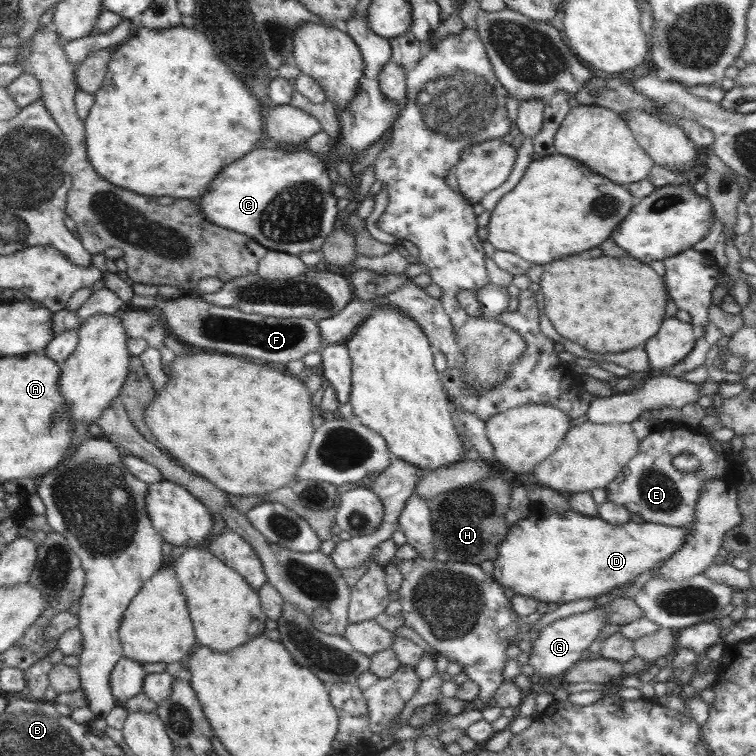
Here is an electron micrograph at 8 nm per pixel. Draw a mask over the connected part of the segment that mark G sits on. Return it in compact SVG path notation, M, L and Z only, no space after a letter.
M599 607L582 612L582 614L572 614L572 616L550 622L546 628L540 631L538 638L532 643L529 663L534 668L534 674L542 676L542 678L551 678L566 672L580 660L580 654L584 650L588 650L590 644L594 642L607 623L606 612Z

